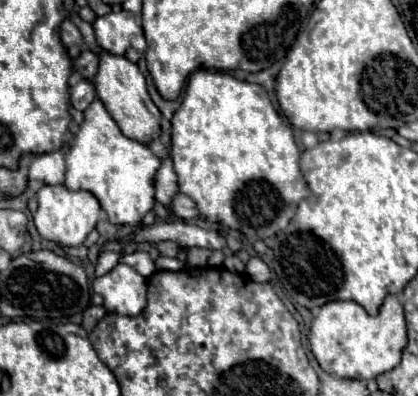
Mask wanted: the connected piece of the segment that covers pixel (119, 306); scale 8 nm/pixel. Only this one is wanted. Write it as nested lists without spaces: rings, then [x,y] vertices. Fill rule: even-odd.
[[[118,264],[108,274],[96,278],[92,286],[104,298],[106,312],[138,316],[146,306],[146,278],[126,264]]]

